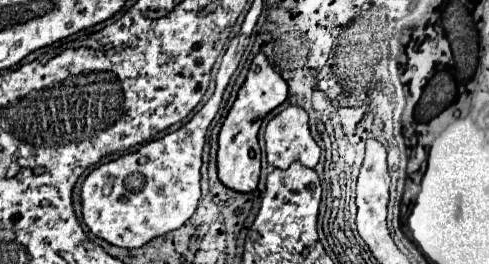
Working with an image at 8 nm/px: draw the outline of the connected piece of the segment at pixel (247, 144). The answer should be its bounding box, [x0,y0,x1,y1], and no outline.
[218,52,288,192]

